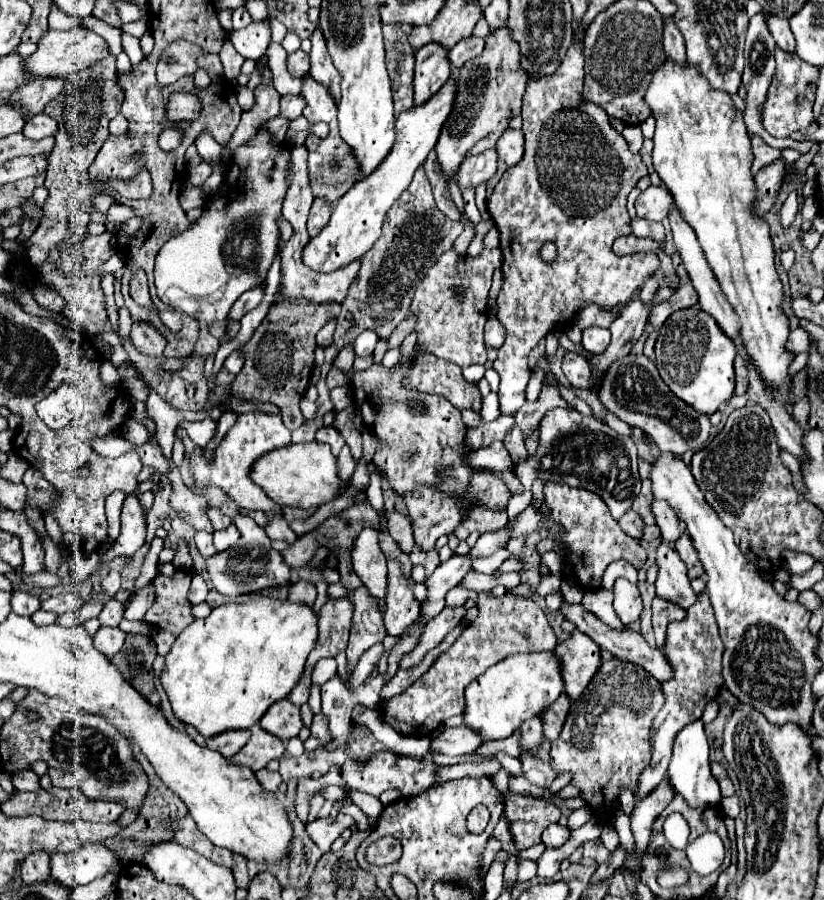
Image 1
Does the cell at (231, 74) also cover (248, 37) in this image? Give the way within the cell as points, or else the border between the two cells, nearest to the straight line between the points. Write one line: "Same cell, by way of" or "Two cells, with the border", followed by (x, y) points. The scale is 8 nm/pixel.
Two cells, with the border (229, 40), (235, 45), (236, 51), (238, 51), (240, 55), (245, 56), (245, 60)

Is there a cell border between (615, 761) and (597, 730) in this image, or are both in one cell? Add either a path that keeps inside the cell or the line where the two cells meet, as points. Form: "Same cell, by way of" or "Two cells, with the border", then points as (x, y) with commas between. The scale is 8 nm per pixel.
Same cell, by way of (615, 740)

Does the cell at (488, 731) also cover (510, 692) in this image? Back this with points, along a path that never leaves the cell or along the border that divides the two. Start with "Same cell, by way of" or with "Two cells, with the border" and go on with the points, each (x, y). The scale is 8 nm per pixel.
Same cell, by way of (501, 710)

